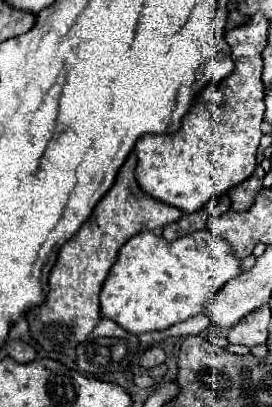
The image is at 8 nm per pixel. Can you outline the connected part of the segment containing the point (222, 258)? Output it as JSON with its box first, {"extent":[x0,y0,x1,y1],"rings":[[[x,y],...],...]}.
{"extent":[101,229,241,334],"rings":[[[208,229],[199,230],[181,240],[167,242],[163,236],[153,232],[135,234],[119,250],[119,258],[113,264],[101,290],[101,314],[113,318],[119,326],[133,334],[151,330],[165,330],[177,322],[183,322],[205,310],[205,302],[231,278],[241,274],[241,260],[233,254],[231,244],[225,238],[214,236]]]}

